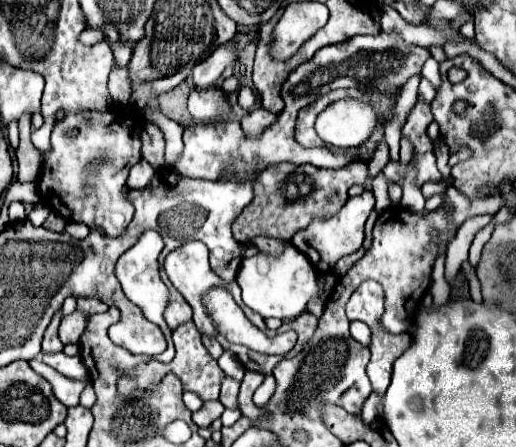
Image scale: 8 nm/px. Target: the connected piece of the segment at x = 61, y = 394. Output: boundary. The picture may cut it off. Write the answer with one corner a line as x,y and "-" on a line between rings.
33,358
33,360
29,360
29,366
37,372
37,374
41,374
51,386
53,386
53,394
55,394
55,398
61,402
61,404
65,404
65,406
77,406
79,404
79,396
81,396
81,392
83,392
83,388
89,384
87,380
69,380
67,376
61,376
57,370
53,370
53,368
49,368
47,364
43,364
41,360
37,360
37,358

